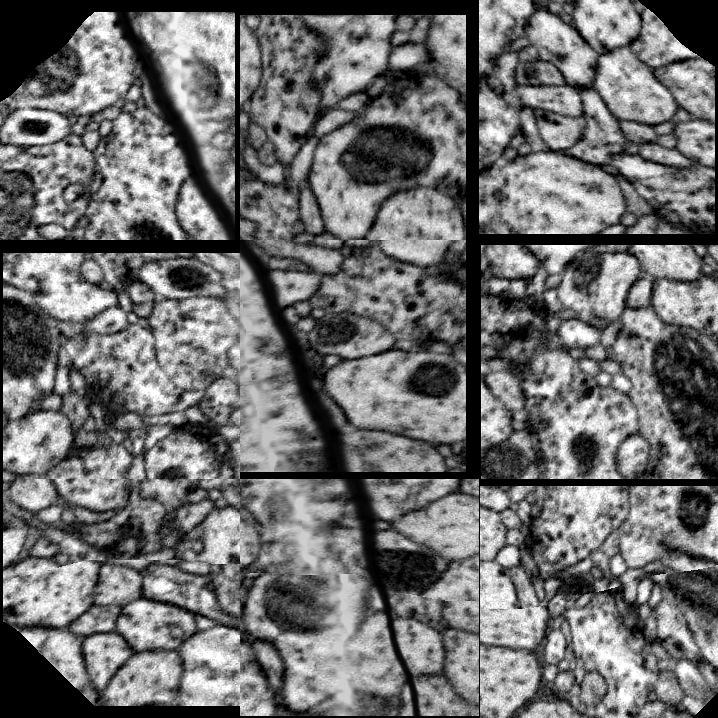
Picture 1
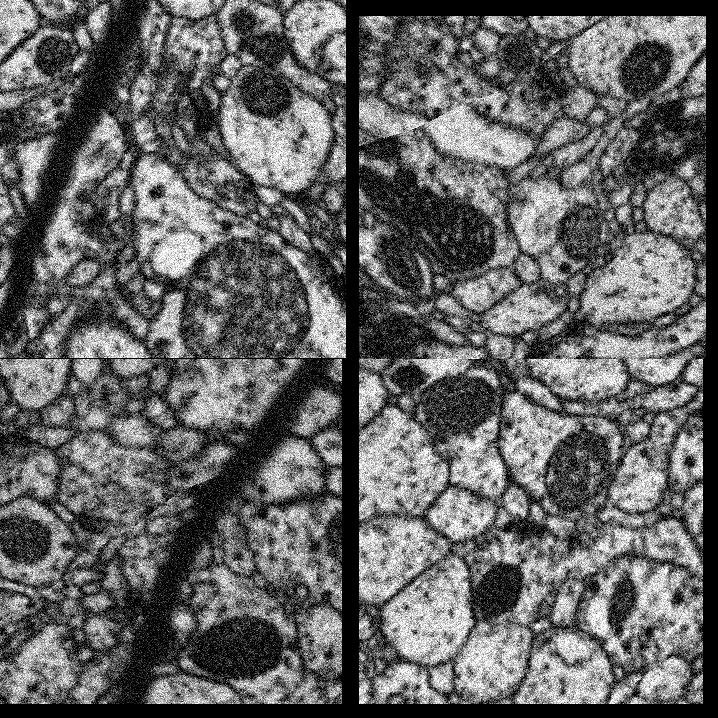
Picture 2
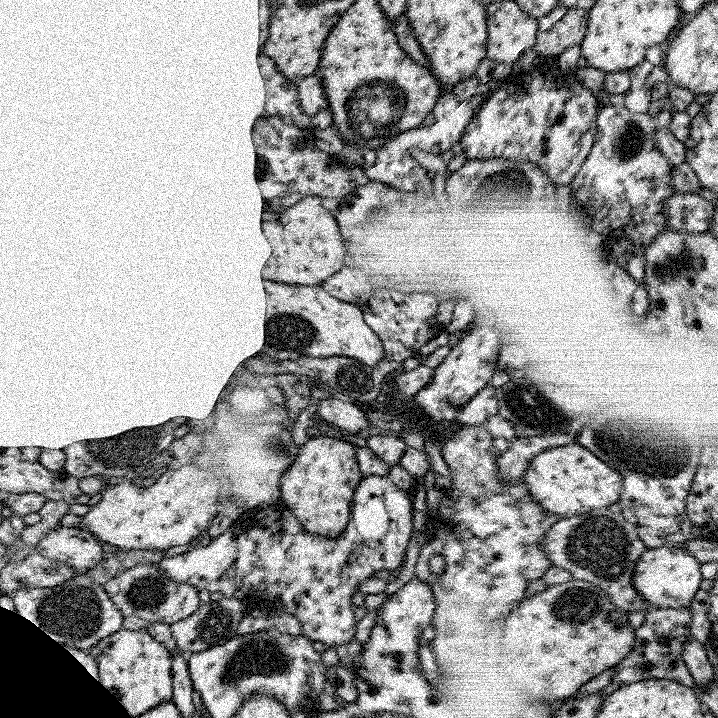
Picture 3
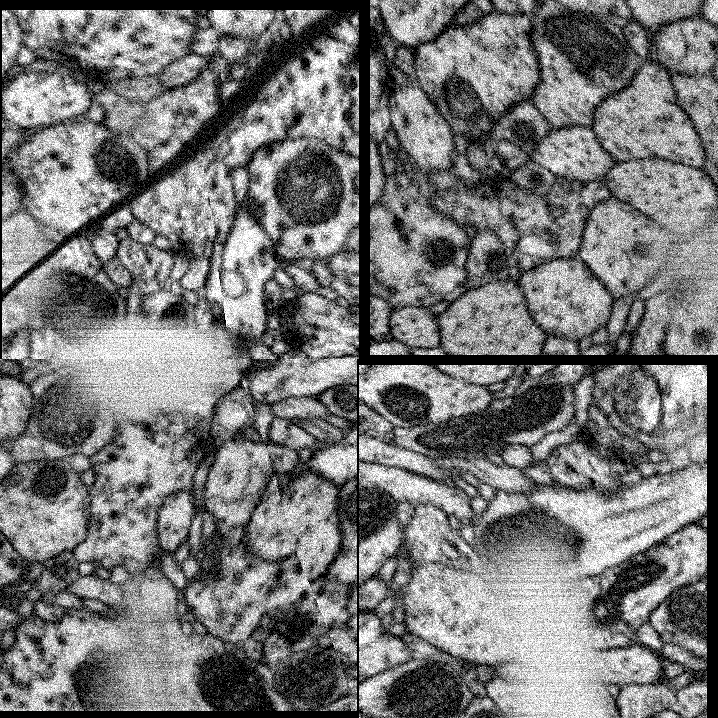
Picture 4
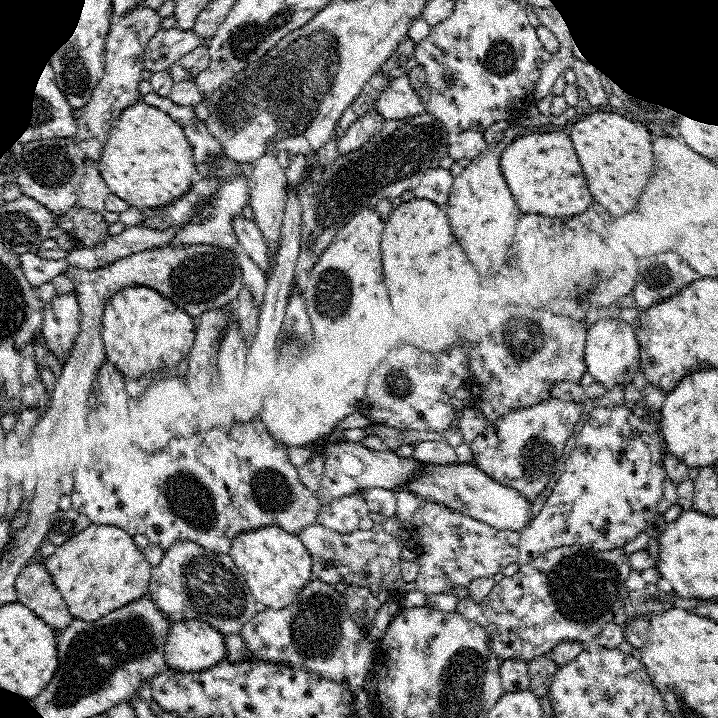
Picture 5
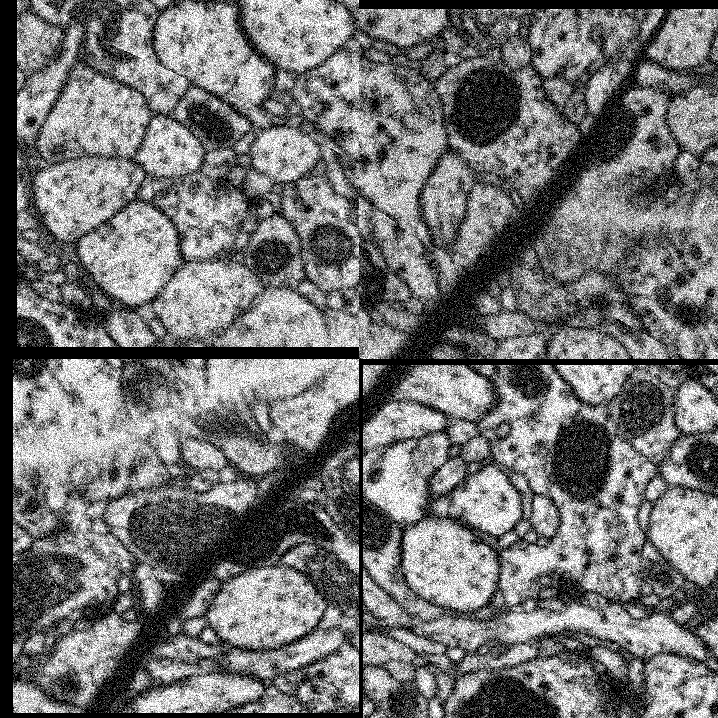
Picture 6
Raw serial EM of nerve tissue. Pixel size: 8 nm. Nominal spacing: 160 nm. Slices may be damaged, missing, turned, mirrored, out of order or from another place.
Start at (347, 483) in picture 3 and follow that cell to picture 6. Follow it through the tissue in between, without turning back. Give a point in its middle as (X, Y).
(446, 564)

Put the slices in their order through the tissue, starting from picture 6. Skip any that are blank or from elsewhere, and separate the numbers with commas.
6, 5, 4, 3, 2, 1

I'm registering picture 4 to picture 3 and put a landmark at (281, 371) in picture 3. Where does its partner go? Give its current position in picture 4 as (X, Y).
(398, 440)

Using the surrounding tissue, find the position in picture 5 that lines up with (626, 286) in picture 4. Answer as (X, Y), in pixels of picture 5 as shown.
(509, 149)

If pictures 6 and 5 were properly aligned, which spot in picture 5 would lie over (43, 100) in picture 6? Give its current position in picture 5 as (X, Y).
(714, 163)

